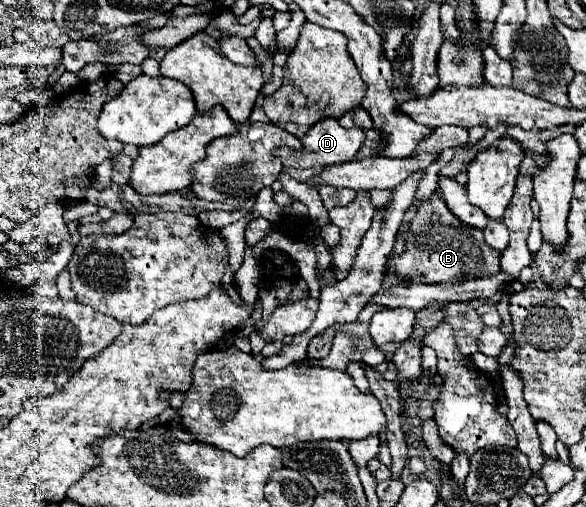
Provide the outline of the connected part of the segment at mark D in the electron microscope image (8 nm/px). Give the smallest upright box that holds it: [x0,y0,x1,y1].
[275,118,365,168]

